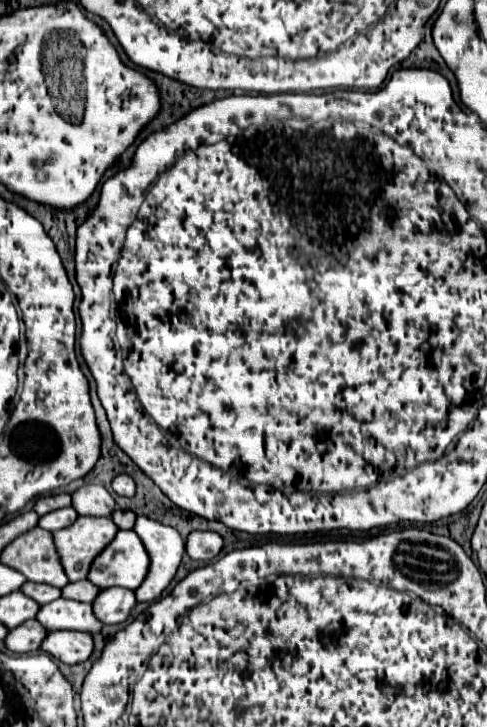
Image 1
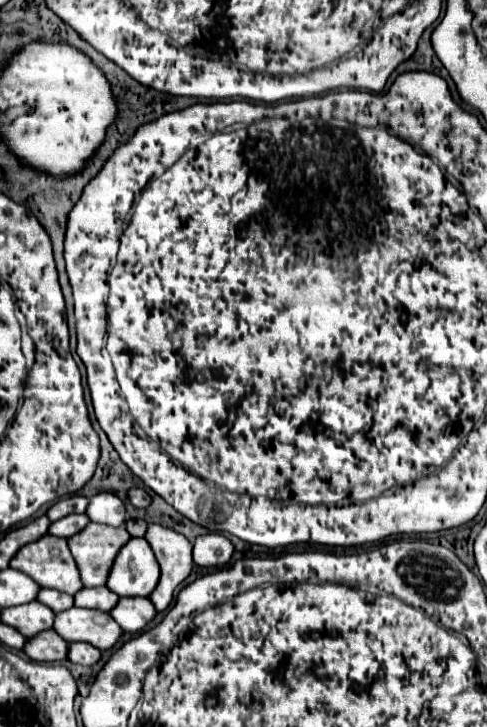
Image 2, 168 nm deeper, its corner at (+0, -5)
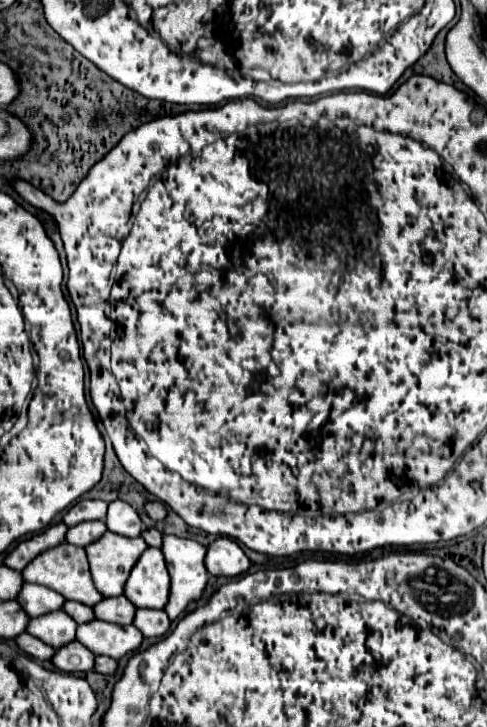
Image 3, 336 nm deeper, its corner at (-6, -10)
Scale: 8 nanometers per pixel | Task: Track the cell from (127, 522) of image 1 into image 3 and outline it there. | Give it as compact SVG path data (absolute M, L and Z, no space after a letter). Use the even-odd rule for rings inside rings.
M145 528L143 532L141 532L141 538L147 542L147 546L155 546L155 548L159 548L161 546L161 532L157 530L157 528Z

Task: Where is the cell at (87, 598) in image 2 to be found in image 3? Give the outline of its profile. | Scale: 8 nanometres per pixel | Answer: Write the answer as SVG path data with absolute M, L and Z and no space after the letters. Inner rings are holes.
M109 596L93 606L93 612L99 620L107 620L107 622L121 624L121 626L133 622L135 610L137 608L125 596Z

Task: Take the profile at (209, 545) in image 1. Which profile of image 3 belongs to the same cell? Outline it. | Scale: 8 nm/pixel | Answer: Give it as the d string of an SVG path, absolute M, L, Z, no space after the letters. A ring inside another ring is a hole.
M217 538L207 548L205 568L213 576L239 576L251 566L241 546L231 538Z

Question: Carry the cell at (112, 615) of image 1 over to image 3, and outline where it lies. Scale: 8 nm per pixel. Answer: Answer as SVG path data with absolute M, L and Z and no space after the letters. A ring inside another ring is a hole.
M139 608L133 620L133 626L139 628L145 638L159 638L169 630L169 618L163 610Z

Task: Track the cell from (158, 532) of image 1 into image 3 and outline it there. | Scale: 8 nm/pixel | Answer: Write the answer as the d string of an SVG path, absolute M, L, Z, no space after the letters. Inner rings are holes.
M163 536L161 552L165 556L167 570L169 570L169 576L171 576L171 592L169 592L169 604L165 606L165 612L167 612L169 620L175 620L189 606L189 602L193 602L193 600L197 600L201 596L201 592L203 592L203 588L207 584L209 574L207 574L205 564L203 564L207 548L201 546L195 540L189 540L189 538Z

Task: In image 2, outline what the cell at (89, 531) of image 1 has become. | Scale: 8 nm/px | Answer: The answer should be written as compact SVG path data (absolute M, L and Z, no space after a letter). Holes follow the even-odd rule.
M89 523L83 531L67 539L85 587L101 587L107 583L115 555L129 539L131 535L125 527L99 523Z

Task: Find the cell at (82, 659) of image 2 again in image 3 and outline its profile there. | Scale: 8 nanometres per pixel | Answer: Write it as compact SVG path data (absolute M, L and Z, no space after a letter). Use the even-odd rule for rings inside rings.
M95 656L95 672L101 672L101 674L115 674L117 670L117 662L109 656Z

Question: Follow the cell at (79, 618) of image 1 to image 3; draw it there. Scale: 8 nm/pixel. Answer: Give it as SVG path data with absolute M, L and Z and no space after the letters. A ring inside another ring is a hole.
M95 618L77 626L77 640L85 644L85 648L93 650L93 654L105 654L119 660L137 650L143 642L143 636L135 626L119 626Z

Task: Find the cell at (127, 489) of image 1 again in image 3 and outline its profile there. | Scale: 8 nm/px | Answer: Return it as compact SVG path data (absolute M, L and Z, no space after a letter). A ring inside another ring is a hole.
M153 500L153 502L147 502L147 504L145 504L145 512L147 512L149 518L153 518L153 520L163 520L165 514L167 514L167 508L165 508L163 502Z

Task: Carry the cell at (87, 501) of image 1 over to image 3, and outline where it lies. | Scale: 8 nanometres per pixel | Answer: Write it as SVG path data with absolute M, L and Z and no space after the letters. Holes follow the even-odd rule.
M115 500L109 504L105 524L109 532L121 534L121 536L139 536L141 534L141 520L139 514L123 500Z

